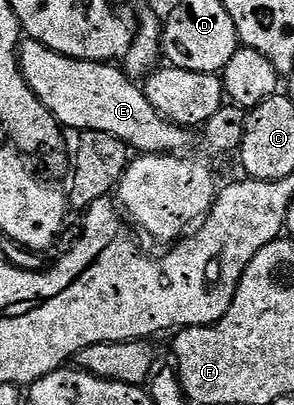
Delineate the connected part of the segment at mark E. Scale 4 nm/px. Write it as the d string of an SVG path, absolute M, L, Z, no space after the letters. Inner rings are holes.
M25 38L18 48L20 57L20 71L24 74L24 80L30 85L30 89L46 105L46 109L57 119L61 128L68 127L75 133L85 131L97 131L98 133L110 133L110 137L118 137L123 143L127 143L133 152L146 155L167 155L180 153L188 143L189 132L171 123L163 115L150 105L143 86L127 71L112 63L95 63L85 59L66 57L46 45L42 45L36 39Z

